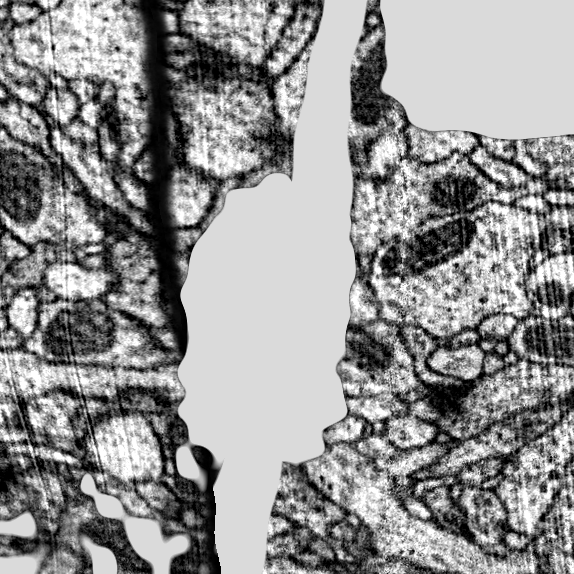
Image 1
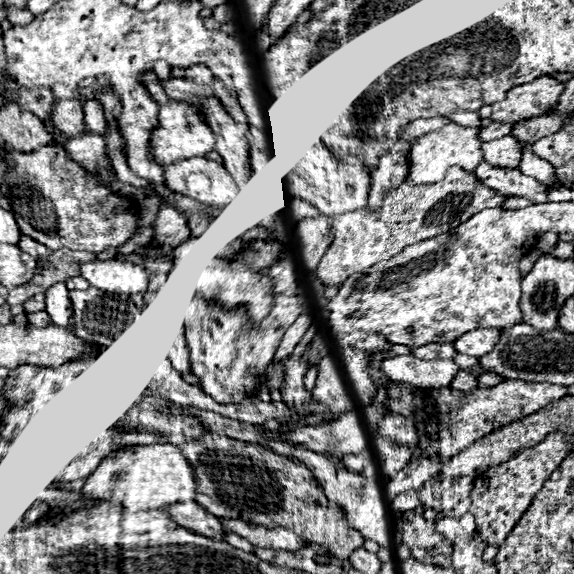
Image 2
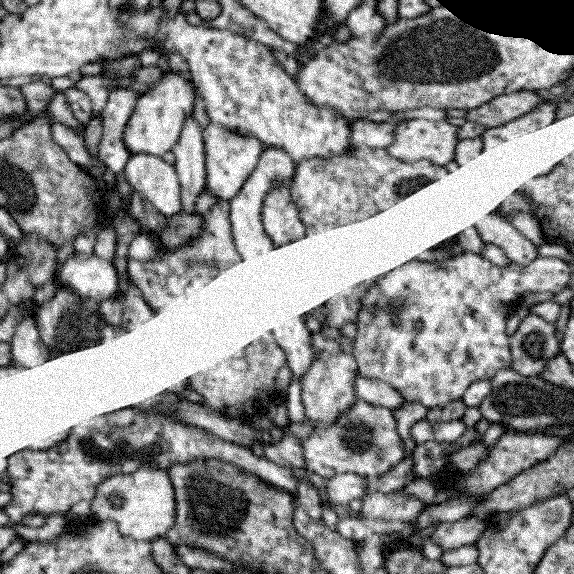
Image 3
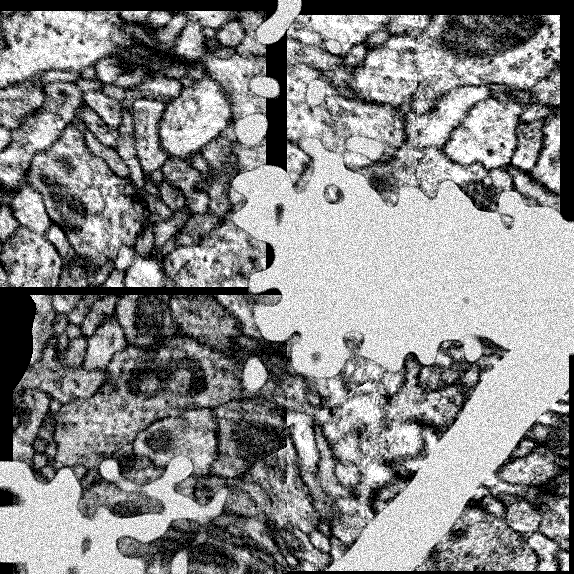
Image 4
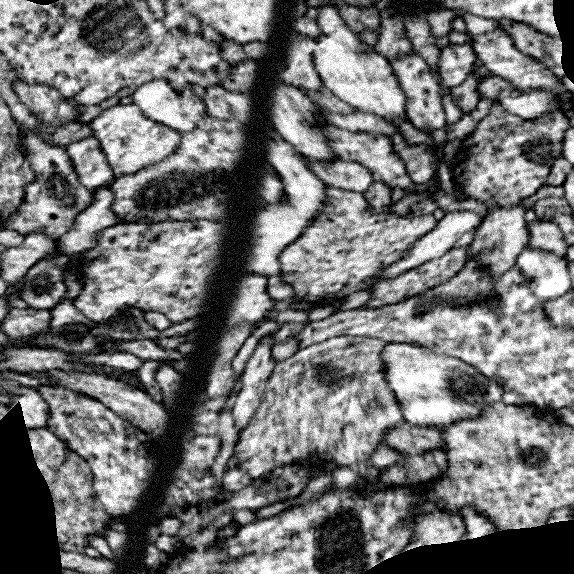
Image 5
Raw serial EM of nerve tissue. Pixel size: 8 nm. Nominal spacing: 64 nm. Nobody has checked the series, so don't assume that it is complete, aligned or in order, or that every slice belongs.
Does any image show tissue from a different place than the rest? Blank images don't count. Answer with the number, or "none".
none

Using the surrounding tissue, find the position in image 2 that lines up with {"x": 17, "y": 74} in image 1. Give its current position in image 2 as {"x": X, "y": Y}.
{"x": 17, "y": 81}

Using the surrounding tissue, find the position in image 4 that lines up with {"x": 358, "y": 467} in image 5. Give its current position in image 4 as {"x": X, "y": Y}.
{"x": 235, "y": 526}

